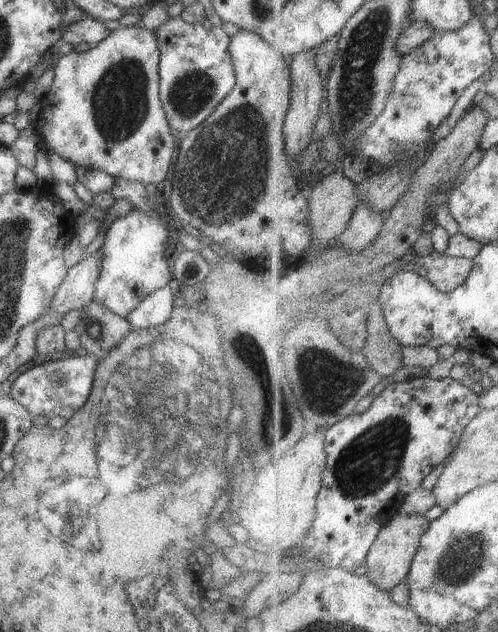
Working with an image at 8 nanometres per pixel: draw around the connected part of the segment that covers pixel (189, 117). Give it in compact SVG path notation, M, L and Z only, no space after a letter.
M171 18L153 30L158 42L159 59L158 86L159 101L165 114L166 122L171 130L188 132L198 126L213 110L216 105L230 92L235 83L233 64L228 52L229 38L221 28L212 26L206 30L200 24L186 24L180 18Z

